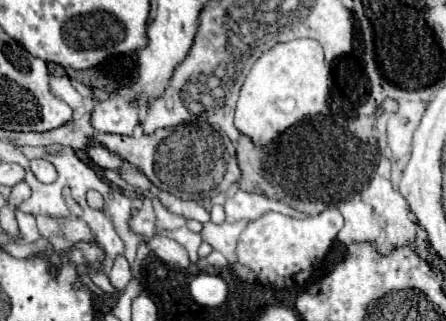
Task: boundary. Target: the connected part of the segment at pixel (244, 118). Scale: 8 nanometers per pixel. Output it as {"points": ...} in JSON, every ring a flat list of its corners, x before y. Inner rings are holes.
{"points":[[296,39,296,41,288,41,288,43,278,43,274,49,270,49,268,53,264,53,252,67,252,71,248,73,242,91,240,91,240,99,236,105,236,129,250,137,254,145,264,147,268,143,274,143,278,135,286,133,290,127,294,127,296,123,316,117,323,111,327,111,326,97,328,97,328,89,330,89,330,65,324,59,324,49,318,41,314,39]]}

